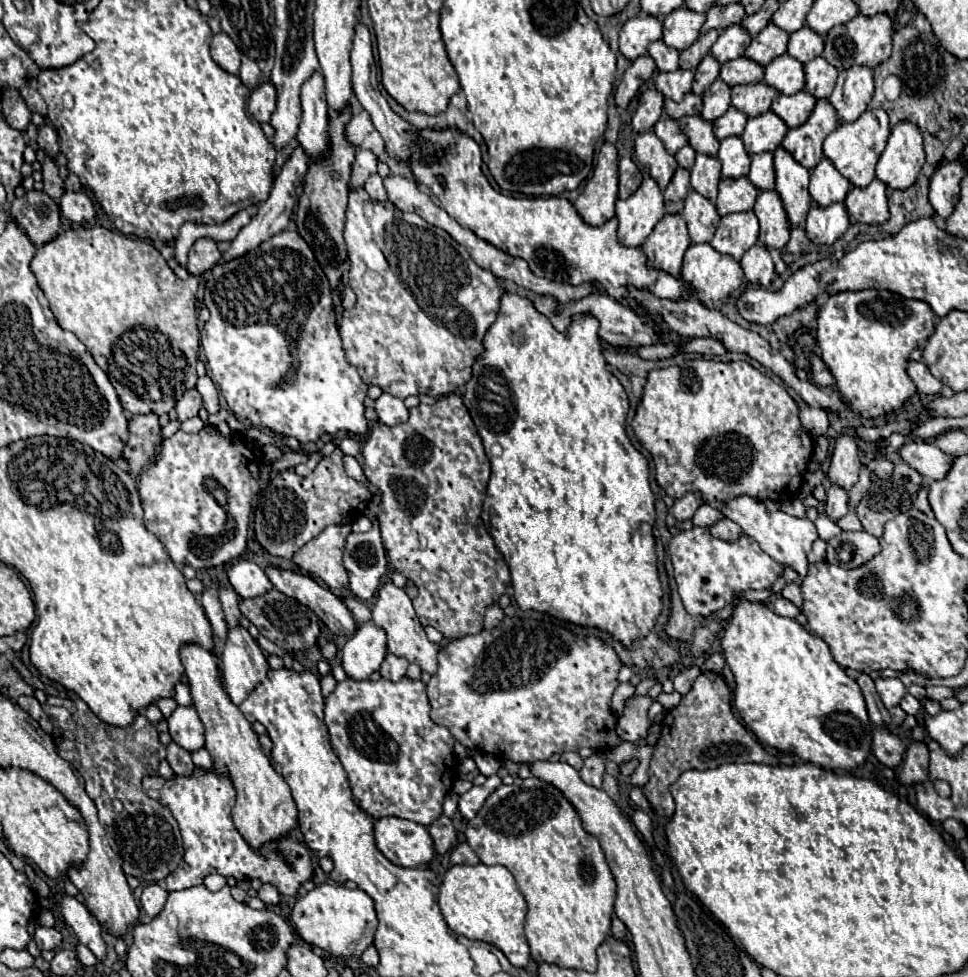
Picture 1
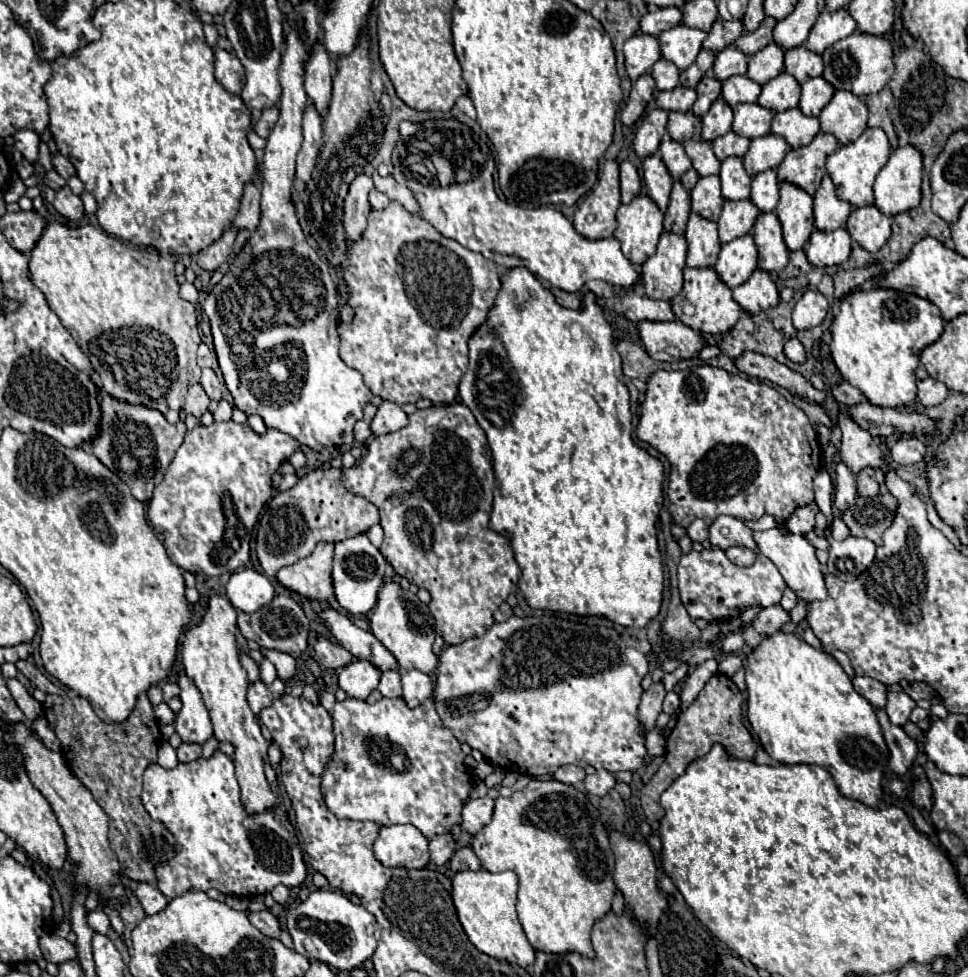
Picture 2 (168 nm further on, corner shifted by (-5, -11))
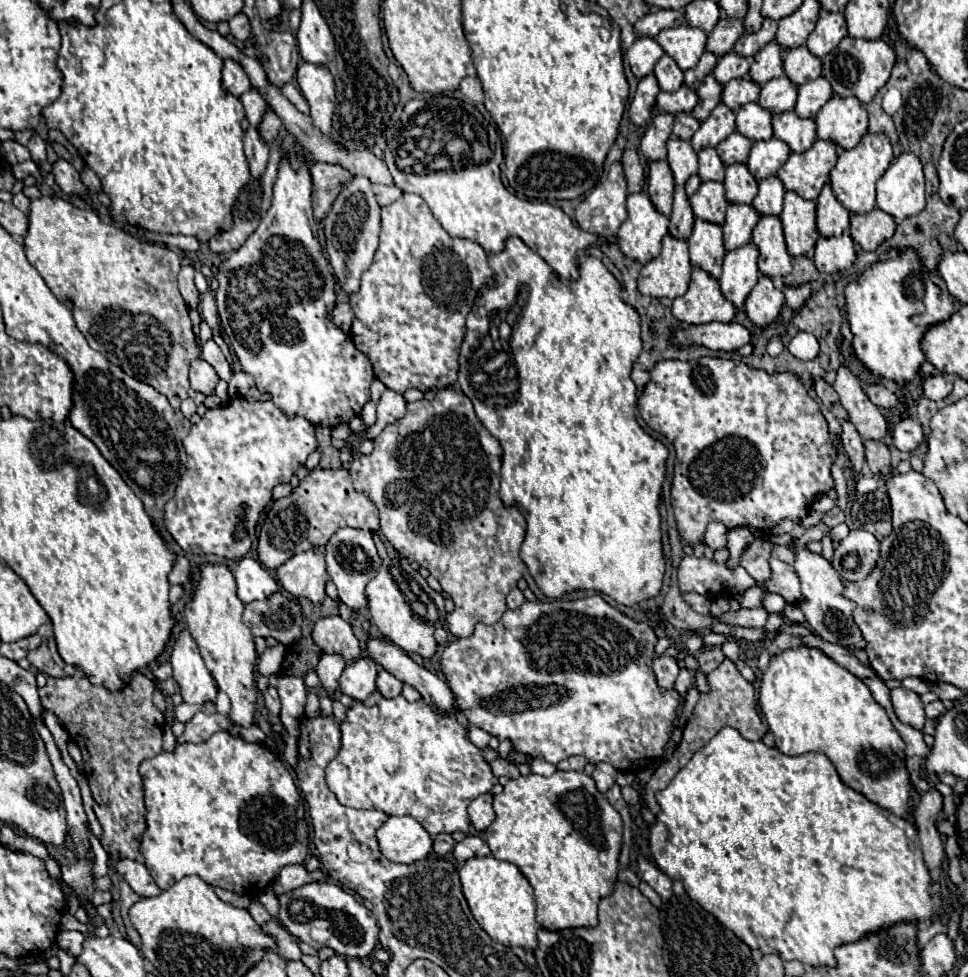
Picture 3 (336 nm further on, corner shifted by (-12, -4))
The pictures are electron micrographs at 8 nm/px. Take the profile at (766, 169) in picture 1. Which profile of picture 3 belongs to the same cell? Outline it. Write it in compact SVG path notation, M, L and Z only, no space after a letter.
M777 176L763 178L759 182L759 192L753 200L753 208L757 208L759 214L775 214L779 216L783 210L783 198L785 198L785 186Z

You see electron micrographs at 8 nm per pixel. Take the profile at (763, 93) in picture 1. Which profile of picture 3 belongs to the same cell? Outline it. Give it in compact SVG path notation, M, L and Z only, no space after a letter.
M757 102L743 104L737 112L737 132L749 136L749 140L769 140L773 138L771 112L759 106Z

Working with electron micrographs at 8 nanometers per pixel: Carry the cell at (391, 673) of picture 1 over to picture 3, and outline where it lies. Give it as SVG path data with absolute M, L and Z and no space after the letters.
M381 670L377 676L377 690L385 696L385 698L395 698L401 694L403 682L397 680L393 674L389 674L387 670Z

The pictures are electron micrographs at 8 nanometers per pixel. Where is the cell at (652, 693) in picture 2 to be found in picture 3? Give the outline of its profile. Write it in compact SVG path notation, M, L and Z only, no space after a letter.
M657 656L653 660L653 672L655 672L655 678L657 678L657 684L661 690L671 690L675 680L677 680L677 674L679 674L679 666L675 662L675 658L669 658L669 656Z

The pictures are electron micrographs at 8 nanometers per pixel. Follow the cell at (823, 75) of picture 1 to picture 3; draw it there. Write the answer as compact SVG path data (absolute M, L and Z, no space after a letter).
M819 76L817 80L809 80L799 88L799 98L795 104L795 114L799 118L815 118L821 106L833 96L833 88L827 78Z

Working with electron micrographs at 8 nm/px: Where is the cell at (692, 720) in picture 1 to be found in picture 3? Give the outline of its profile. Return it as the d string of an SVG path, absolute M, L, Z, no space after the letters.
M725 658L709 676L707 676L707 682L709 682L709 692L707 694L701 694L699 696L699 702L683 730L683 740L681 744L677 746L673 758L665 764L661 764L655 774L651 776L649 784L647 784L647 804L649 804L649 810L653 814L659 812L659 804L655 800L655 794L659 790L663 790L671 778L691 760L691 756L701 748L705 746L723 726L731 726L735 728L745 740L761 740L765 734L767 734L767 726L761 722L759 714L757 714L757 702L755 702L755 690L753 690L753 684L749 684L741 674L739 670L735 668L735 664Z

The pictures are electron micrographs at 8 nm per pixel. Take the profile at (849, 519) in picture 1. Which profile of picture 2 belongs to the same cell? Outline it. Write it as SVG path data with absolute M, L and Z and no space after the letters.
M834 517L834 521L832 521L832 537L834 539L846 539L848 535L850 535L850 531L848 531L846 523L840 517Z

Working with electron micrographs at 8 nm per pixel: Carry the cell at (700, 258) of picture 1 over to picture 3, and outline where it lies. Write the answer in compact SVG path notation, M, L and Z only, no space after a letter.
M695 266L691 272L689 290L685 292L685 296L673 300L671 312L685 324L707 324L733 322L739 310L723 296L719 282L713 276Z

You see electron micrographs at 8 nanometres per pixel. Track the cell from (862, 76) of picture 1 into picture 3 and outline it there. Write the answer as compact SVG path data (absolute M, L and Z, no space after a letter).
M833 96L815 116L817 122L817 138L833 140L843 150L853 148L859 144L861 136L867 132L867 110L855 98L839 98Z

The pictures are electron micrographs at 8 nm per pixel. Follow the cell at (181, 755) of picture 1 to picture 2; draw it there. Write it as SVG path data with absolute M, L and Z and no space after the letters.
M182 743L176 751L178 751L178 761L190 763L190 761L194 761L194 759L198 759L202 755L202 745L198 745L198 743Z

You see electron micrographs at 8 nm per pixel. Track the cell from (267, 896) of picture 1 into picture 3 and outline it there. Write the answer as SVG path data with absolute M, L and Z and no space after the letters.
M289 866L289 868L283 868L281 874L277 876L277 880L273 882L273 890L277 894L285 894L285 892L291 892L303 884L309 884L313 880L323 880L323 872L317 870L313 874L309 874L305 870L305 866Z

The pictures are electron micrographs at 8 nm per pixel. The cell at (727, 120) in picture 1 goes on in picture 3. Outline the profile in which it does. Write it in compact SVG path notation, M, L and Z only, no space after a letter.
M733 132L729 138L725 138L719 146L717 146L717 154L721 156L723 164L735 164L735 162L747 162L749 152L751 152L753 142L749 138L745 138L739 132Z

